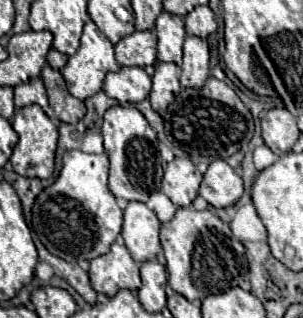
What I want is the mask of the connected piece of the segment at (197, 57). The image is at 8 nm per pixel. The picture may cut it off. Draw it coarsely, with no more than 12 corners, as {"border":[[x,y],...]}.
{"border":[[185,37],[181,85],[201,89],[209,77],[209,47]]}

